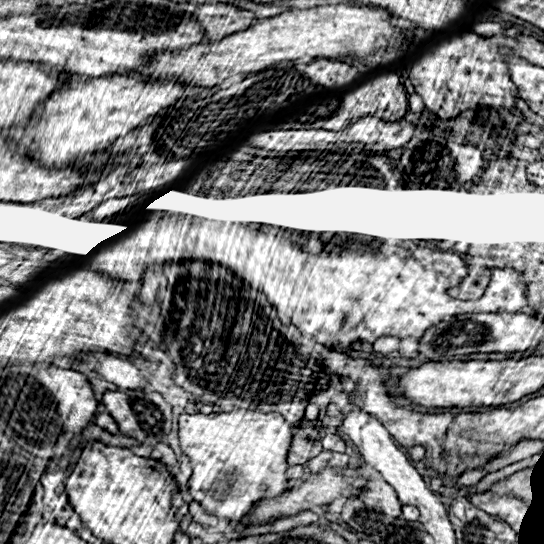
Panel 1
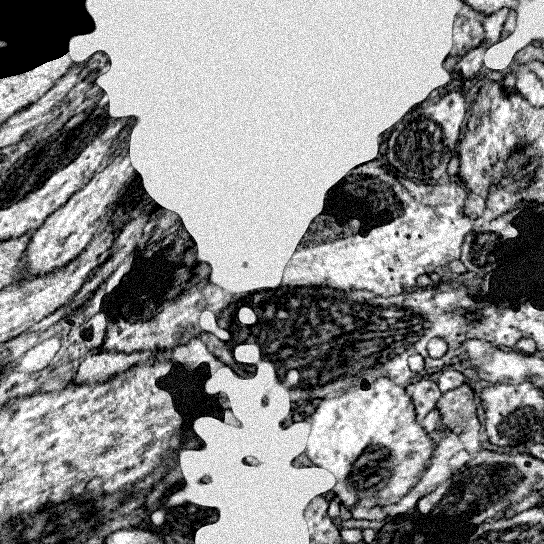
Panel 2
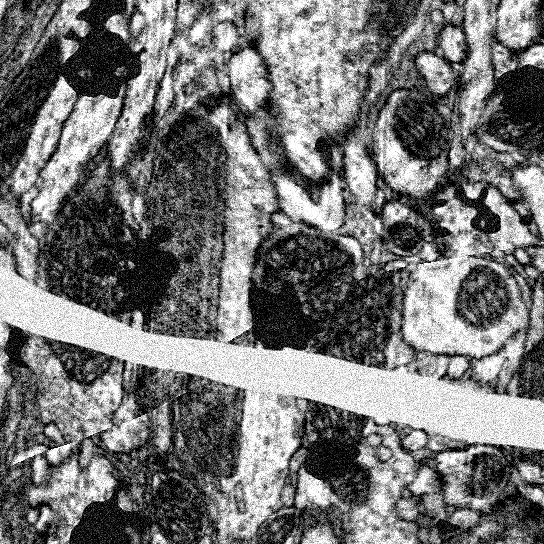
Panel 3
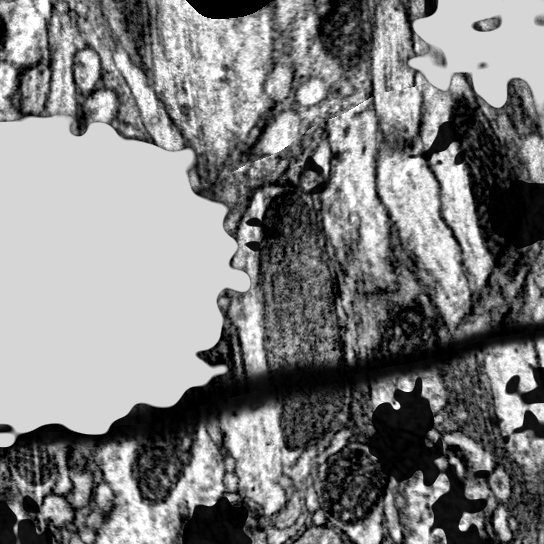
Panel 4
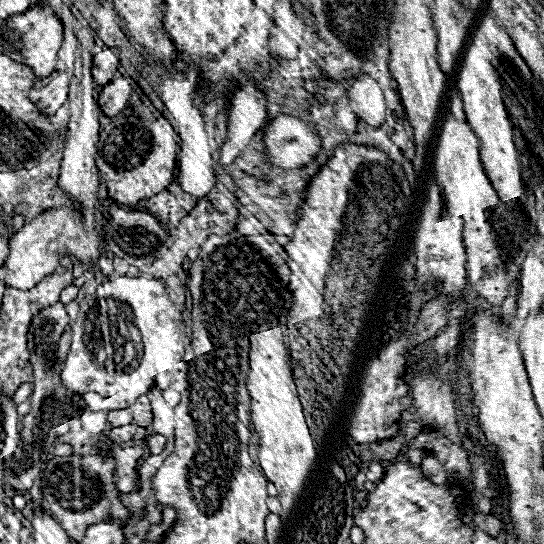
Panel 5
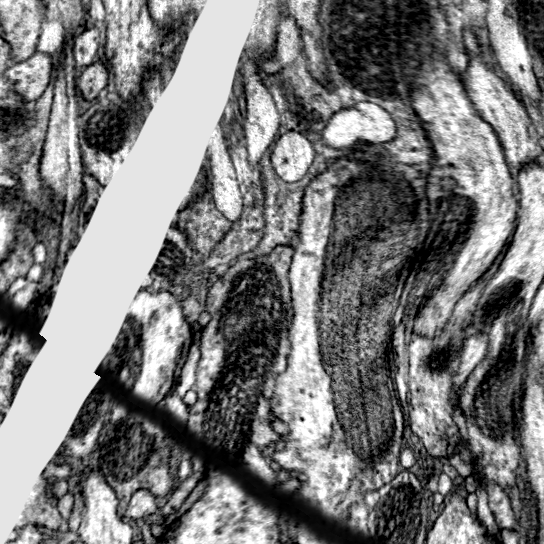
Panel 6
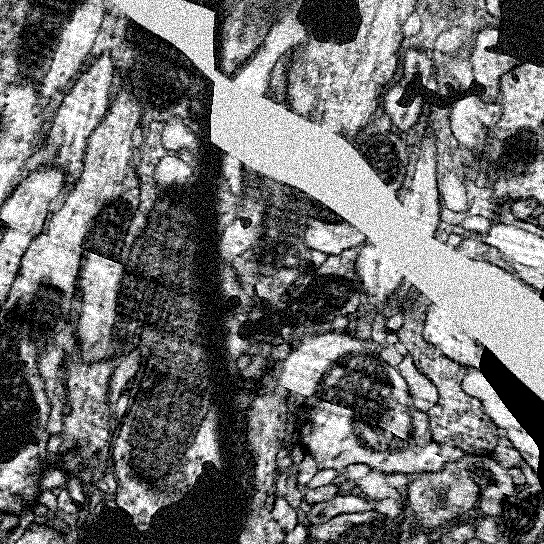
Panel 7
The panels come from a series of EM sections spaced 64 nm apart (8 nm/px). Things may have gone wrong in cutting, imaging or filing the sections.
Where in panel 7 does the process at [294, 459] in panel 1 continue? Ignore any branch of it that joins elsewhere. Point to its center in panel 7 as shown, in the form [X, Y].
[306, 471]

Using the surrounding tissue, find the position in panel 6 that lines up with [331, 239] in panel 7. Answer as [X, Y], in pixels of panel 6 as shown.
[107, 167]

